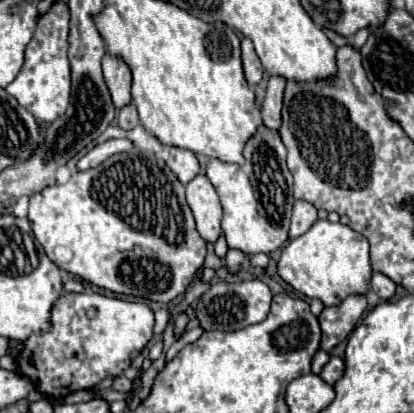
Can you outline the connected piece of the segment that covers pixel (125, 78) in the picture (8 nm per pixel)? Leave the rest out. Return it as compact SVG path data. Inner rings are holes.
M109 53L103 57L103 75L117 109L131 103L131 69L123 59L115 59Z

